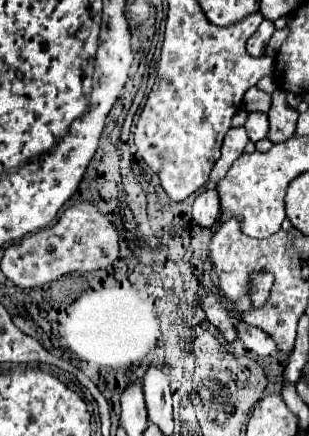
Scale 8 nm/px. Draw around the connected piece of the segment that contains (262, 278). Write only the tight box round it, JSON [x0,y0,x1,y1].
[249,271,273,307]

